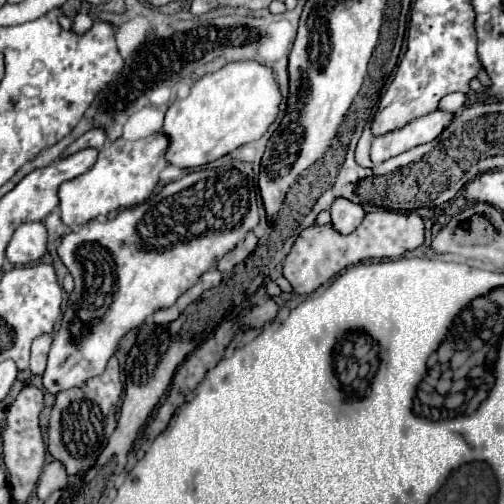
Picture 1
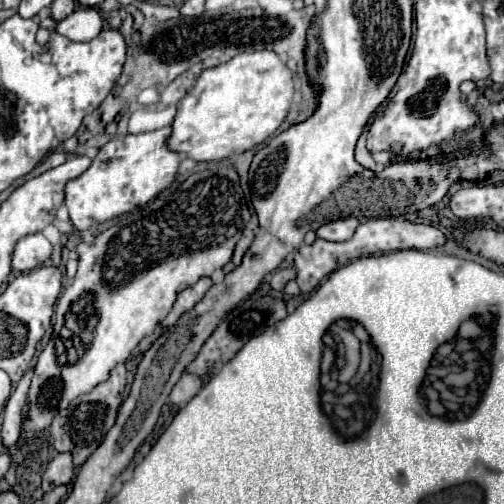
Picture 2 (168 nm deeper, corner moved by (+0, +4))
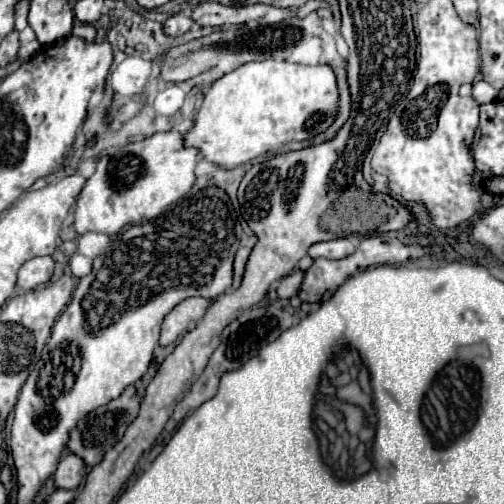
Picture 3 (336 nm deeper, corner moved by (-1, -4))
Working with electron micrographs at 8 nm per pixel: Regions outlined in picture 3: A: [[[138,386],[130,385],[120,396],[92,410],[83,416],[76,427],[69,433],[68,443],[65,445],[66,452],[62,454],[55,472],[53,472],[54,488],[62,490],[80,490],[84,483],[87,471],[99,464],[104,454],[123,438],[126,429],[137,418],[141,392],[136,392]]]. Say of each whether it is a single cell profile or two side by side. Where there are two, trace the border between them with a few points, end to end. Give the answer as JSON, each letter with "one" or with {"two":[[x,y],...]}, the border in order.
{"A":{"two":[[66,452],[75,453],[88,469]]}}

